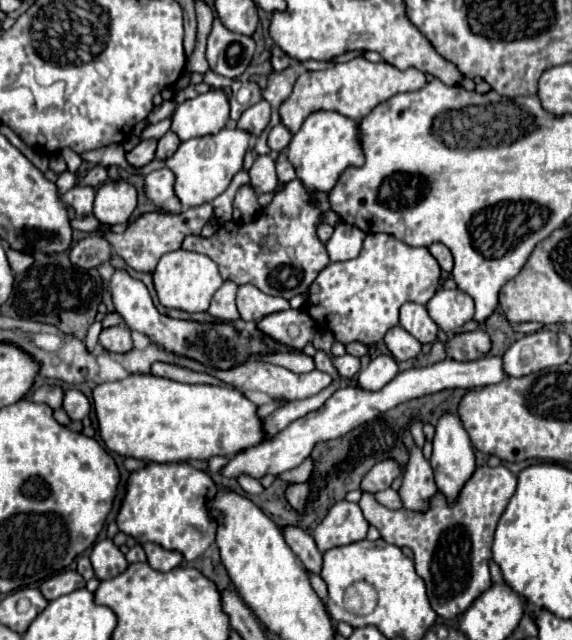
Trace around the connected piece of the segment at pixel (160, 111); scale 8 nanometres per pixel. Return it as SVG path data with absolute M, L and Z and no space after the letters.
M172 98L172 100L166 100L166 102L162 102L160 106L156 106L154 110L152 110L152 114L148 116L148 122L152 124L152 122L160 122L160 120L164 120L164 118L168 118L172 112L174 112L174 108L178 106L178 102L176 102L176 98Z

